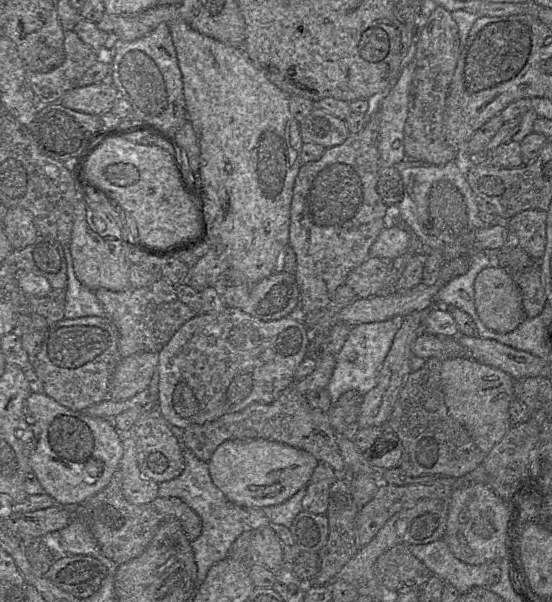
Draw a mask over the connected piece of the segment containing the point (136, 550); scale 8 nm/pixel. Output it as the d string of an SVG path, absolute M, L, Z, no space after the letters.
M119 469L109 485L84 504L87 511L89 528L106 557L117 564L125 564L140 556L150 545L160 525L169 518L180 521L190 541L196 540L202 533L200 516L178 497L158 497L148 504L130 503L122 491L122 473Z

